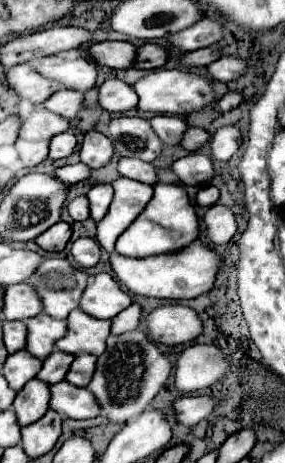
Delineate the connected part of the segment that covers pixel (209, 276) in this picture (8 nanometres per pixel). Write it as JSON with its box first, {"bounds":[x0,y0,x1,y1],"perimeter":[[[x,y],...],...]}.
{"bounds":[110,240,222,300],"perimeter":[[[194,240],[190,246],[182,248],[176,254],[162,254],[162,256],[148,256],[148,258],[126,258],[118,254],[110,254],[110,266],[116,272],[116,278],[134,294],[140,296],[152,296],[152,298],[166,298],[166,300],[192,300],[202,294],[208,294],[214,286],[216,274],[220,270],[222,258],[208,246],[202,244],[202,240]]]}

